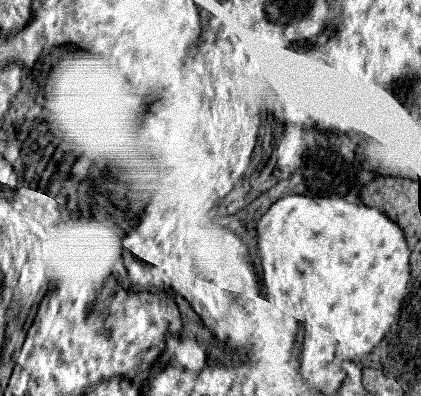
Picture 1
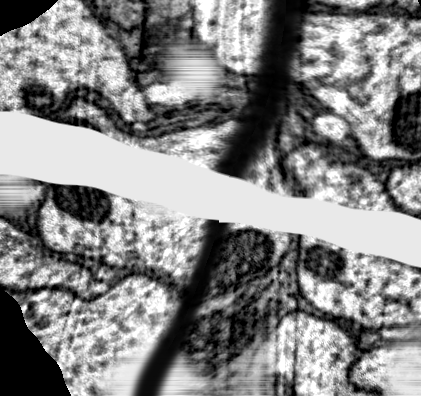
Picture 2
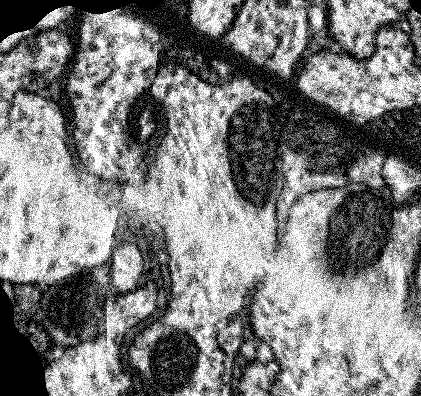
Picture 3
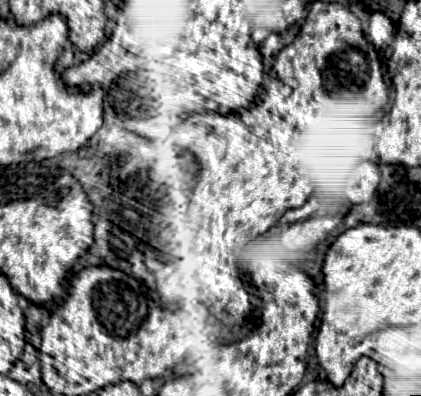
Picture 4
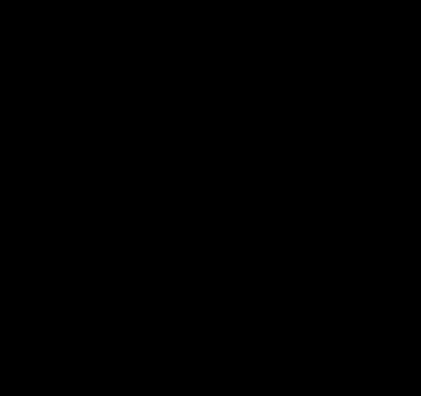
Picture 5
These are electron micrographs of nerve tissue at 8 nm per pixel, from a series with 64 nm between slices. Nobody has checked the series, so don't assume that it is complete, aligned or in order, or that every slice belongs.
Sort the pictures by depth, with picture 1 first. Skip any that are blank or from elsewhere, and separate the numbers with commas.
1, 2, 3, 4

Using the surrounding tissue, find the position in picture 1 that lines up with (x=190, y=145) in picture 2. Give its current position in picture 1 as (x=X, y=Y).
(x=244, y=134)

